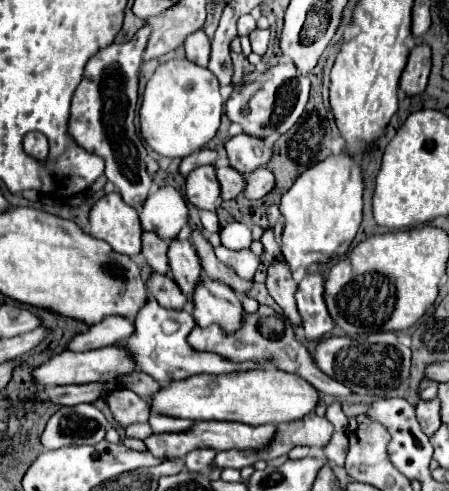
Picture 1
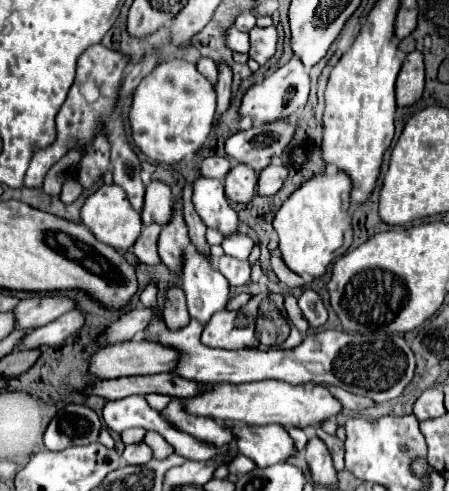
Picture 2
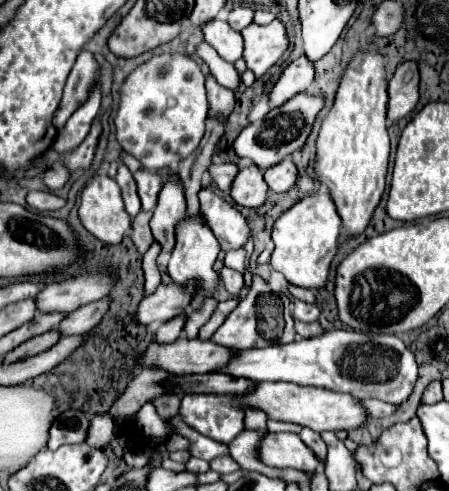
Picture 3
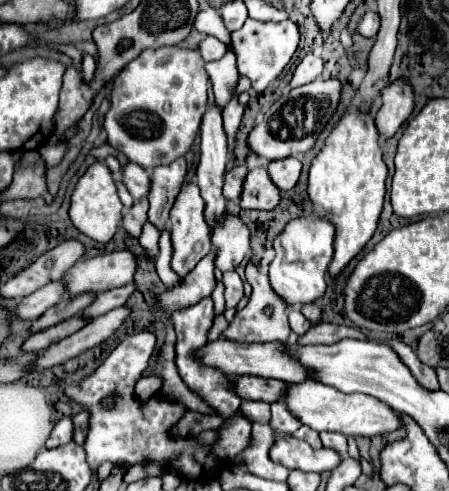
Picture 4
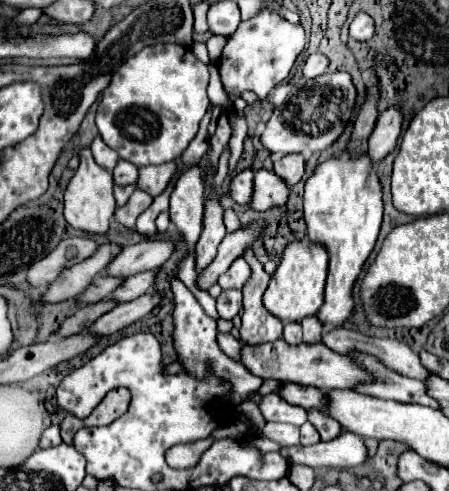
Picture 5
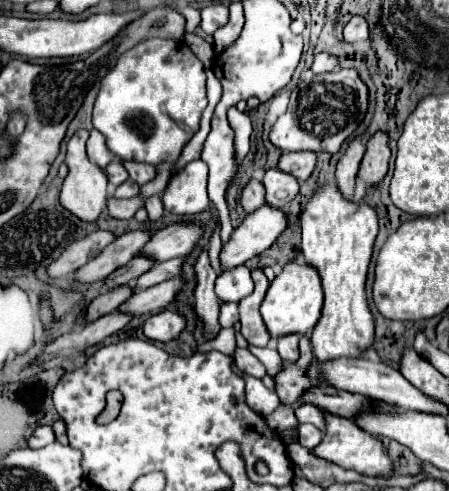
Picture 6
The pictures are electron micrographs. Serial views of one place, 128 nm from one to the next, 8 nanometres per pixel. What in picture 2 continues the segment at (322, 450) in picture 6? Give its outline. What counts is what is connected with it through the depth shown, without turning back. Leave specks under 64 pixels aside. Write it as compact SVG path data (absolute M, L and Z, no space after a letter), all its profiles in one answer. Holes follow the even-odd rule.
M236 424L232 426L232 432L238 436L238 452L248 456L258 468L274 466L298 454L296 444L284 426Z

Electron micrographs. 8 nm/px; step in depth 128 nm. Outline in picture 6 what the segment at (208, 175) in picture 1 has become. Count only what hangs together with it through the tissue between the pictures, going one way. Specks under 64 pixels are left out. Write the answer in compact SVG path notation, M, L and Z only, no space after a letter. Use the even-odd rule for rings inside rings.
M236 266L226 270L216 280L216 296L220 302L240 302L244 296L252 292L254 284L250 278L250 270L246 266Z

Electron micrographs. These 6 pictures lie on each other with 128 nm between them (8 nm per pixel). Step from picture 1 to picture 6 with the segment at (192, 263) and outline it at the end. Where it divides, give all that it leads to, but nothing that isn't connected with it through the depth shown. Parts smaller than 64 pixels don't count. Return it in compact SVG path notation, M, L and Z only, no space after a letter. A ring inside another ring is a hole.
M120 160L124 164L124 168L128 170L130 178L138 184L146 184L148 180L152 180L154 176L154 166L152 164L146 164L146 162L134 162L134 160Z

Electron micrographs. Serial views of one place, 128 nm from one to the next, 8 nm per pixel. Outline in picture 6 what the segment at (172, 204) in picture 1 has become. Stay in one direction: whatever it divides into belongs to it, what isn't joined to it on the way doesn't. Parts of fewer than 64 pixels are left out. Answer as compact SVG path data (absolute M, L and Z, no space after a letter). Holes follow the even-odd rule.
M112 160L112 162L106 166L106 176L108 176L108 182L114 184L114 186L120 186L122 182L128 180L128 172L124 170L124 166L122 166L118 160Z

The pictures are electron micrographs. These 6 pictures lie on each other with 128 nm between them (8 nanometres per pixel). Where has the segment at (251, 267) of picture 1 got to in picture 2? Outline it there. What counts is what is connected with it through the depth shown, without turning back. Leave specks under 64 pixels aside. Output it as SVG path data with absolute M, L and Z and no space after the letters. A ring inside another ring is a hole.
M222 256L216 262L216 268L224 274L224 278L230 282L230 286L244 286L250 282L250 264L240 262L232 256Z

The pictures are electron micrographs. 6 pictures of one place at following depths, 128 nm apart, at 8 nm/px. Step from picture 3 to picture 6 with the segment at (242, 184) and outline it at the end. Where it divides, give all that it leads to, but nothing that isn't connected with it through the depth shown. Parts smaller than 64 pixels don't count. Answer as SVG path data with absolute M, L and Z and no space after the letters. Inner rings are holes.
M278 168L266 170L266 176L262 182L266 188L266 204L270 206L284 208L298 194L298 180L292 174L286 174Z

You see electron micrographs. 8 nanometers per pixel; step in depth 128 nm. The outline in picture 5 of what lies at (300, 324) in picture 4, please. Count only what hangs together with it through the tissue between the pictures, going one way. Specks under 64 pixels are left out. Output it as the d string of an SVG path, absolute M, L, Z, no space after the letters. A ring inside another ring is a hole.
M284 324L284 334L282 334L284 342L290 346L296 346L302 342L302 328L300 324Z

